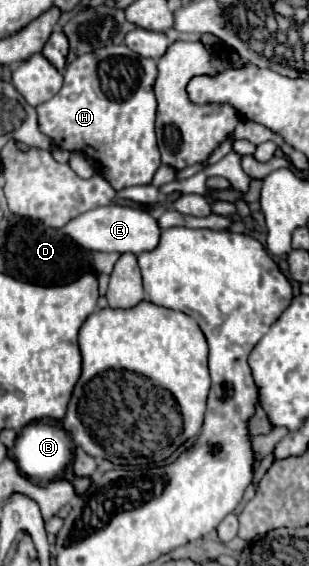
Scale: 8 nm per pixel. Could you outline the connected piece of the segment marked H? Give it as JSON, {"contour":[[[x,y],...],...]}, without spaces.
{"contour":[[[108,45],[108,47],[96,49],[94,53],[80,55],[66,67],[62,89],[52,99],[36,107],[40,129],[60,149],[80,151],[86,157],[90,157],[96,163],[98,171],[102,171],[102,177],[116,191],[124,187],[134,187],[134,185],[150,185],[154,173],[162,165],[156,131],[154,131],[156,75],[158,75],[156,61],[140,57],[138,53],[126,49],[126,45]]]}

